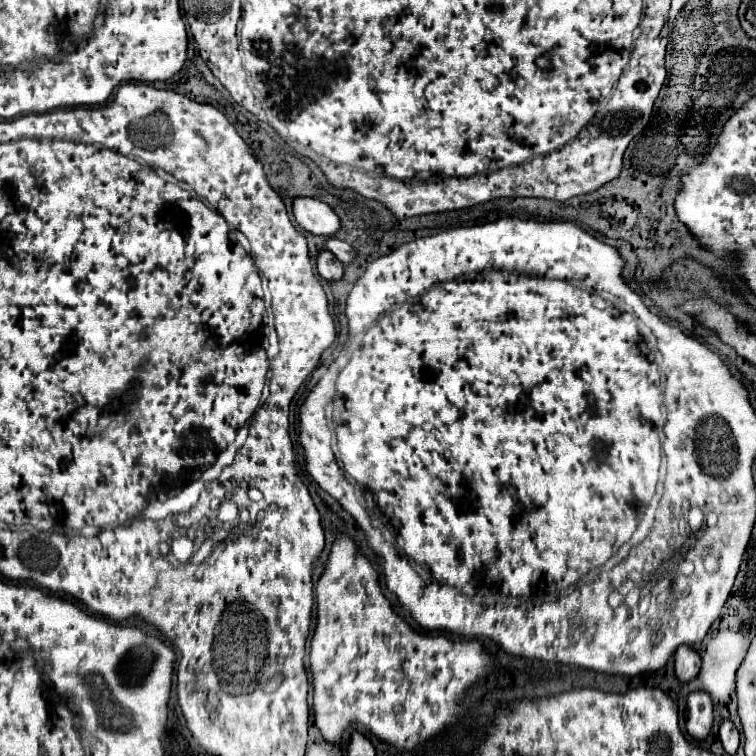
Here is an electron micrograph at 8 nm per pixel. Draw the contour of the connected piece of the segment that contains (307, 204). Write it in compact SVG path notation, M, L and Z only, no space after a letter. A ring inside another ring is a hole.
M294 196L292 198L292 212L296 222L312 234L322 234L322 236L334 236L336 230L340 228L340 220L334 214L334 210L320 202L318 198L308 198L308 196Z

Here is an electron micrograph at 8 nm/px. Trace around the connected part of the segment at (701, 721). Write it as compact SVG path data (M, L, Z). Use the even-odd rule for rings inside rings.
M692 692L688 696L688 718L686 718L686 730L694 740L704 740L714 722L714 708L712 698L708 692Z

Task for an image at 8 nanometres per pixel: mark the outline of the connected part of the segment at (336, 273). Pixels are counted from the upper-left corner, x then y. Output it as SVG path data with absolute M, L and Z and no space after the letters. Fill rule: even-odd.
M320 250L318 252L318 260L316 260L316 270L324 280L340 280L344 274L344 266L340 264L340 260L336 260L336 256L332 256L332 252L328 250Z

